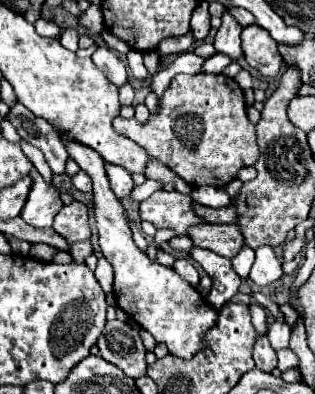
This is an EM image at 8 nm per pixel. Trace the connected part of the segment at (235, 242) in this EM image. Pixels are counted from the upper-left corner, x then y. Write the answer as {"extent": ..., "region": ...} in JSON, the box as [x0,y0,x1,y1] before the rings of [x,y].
{"extent":[188,224,244,258],"region":[[[206,224],[194,226],[188,234],[194,240],[194,246],[208,248],[224,258],[234,258],[244,246],[244,238],[236,226],[226,224]]]}

